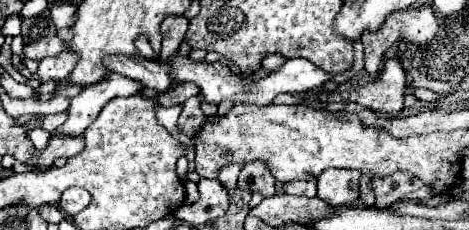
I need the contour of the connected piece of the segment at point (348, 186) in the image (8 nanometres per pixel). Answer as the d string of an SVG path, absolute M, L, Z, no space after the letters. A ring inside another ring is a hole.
M327 169L317 179L317 197L329 207L345 207L359 199L359 171Z

